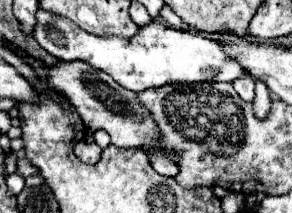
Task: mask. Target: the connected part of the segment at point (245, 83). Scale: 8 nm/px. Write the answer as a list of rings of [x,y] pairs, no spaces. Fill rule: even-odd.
[[[240,76],[232,82],[234,90],[238,92],[238,96],[246,102],[252,102],[254,100],[254,80],[250,76]]]

